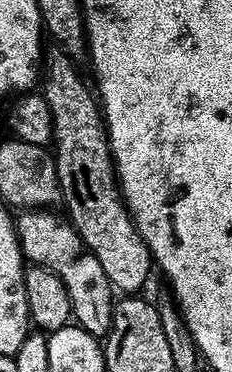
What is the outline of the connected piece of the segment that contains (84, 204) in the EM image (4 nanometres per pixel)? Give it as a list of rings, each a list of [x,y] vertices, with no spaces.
[[[56,52],[48,53],[45,65],[41,70],[41,95],[48,102],[49,112],[52,114],[52,128],[54,130],[53,157],[55,160],[55,175],[59,181],[59,193],[62,205],[67,205],[65,211],[76,232],[87,248],[97,256],[101,268],[105,268],[105,276],[111,281],[112,287],[124,295],[131,296],[139,292],[145,284],[145,278],[153,273],[153,259],[151,249],[141,240],[127,210],[127,203],[123,201],[123,191],[119,188],[119,180],[115,173],[115,159],[111,156],[111,143],[107,140],[105,123],[101,117],[101,106],[96,95],[83,83],[79,75],[76,59],[69,55]]]

